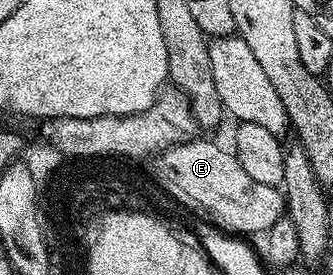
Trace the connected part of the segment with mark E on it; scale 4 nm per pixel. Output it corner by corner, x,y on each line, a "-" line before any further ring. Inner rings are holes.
199,141
182,142
154,155
153,178
160,189
191,212
200,206
215,226
230,235
262,235
273,228
273,224
285,214
285,195
282,189
252,180
228,147
226,150
215,142

